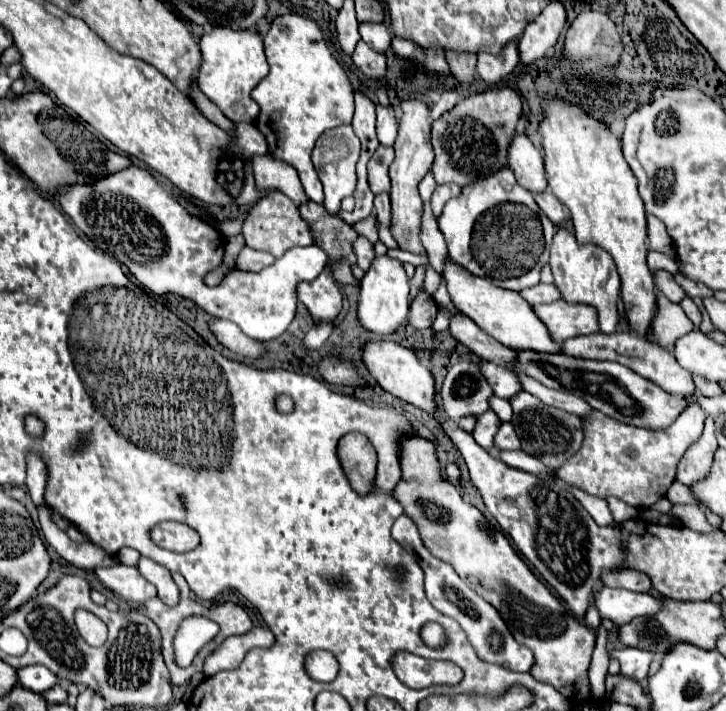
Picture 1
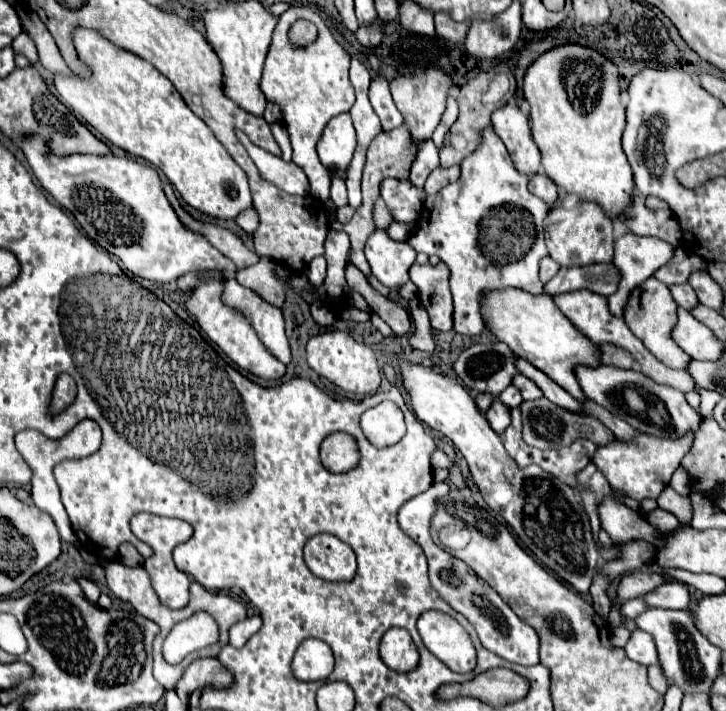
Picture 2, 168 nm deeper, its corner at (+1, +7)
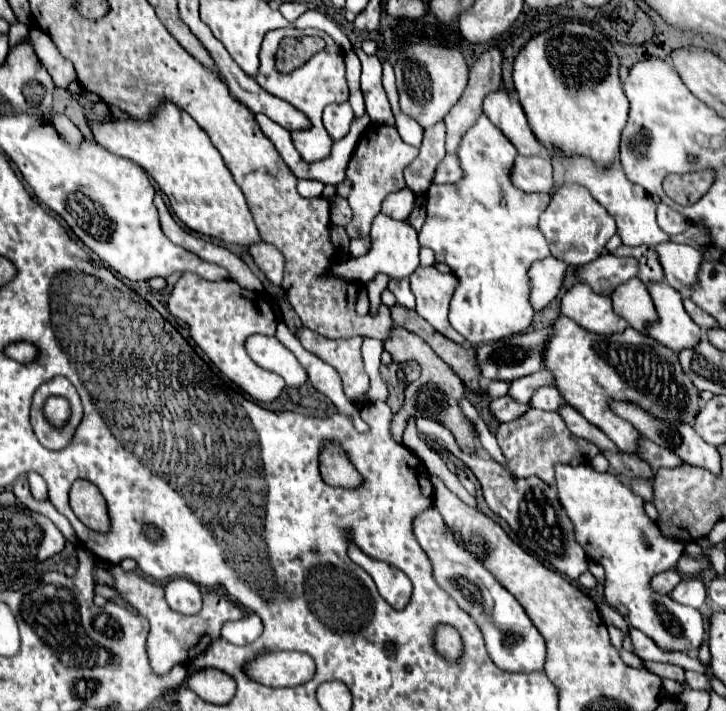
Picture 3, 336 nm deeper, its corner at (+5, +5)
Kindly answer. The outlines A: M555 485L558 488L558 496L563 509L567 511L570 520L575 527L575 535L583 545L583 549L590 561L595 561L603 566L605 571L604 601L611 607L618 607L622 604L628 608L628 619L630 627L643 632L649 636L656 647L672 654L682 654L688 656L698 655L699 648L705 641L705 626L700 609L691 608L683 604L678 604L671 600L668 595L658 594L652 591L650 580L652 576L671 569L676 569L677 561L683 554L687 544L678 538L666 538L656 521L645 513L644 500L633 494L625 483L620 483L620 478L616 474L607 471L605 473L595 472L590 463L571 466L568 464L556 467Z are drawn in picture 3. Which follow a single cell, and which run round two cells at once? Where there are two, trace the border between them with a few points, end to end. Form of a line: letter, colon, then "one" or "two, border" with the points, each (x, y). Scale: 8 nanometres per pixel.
A: one

